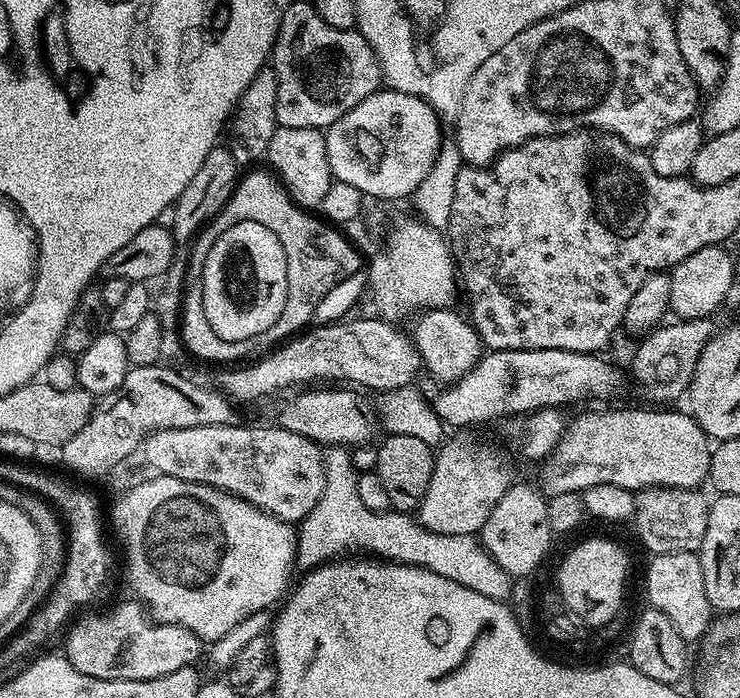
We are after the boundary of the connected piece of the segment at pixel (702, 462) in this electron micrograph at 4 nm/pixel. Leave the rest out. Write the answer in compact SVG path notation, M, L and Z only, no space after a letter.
M644 406L648 408L624 408L621 412L584 412L581 416L576 416L567 421L562 438L554 446L551 453L545 456L540 468L540 480L538 479L538 487L545 497L554 494L566 494L567 492L583 493L590 486L602 486L609 484L610 486L622 486L633 490L643 490L645 488L694 488L699 489L700 483L703 485L708 478L710 470L710 462L712 461L713 445L710 438L698 426L698 422L687 411L681 412L664 412L668 410L657 410L652 406Z

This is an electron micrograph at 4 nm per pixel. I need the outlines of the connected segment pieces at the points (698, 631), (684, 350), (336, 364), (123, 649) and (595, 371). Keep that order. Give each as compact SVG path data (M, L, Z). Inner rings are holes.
M671 552L661 556L653 555L652 561L648 564L648 573L644 576L644 588L648 591L647 603L651 607L662 610L666 618L670 618L670 623L674 625L674 630L682 634L686 642L699 642L703 640L708 628L714 619L714 610L710 606L710 598L706 598L706 582L702 578L702 562L695 552Z
M677 319L676 324L661 323L639 341L636 353L632 356L632 376L645 396L645 401L656 406L664 406L667 400L676 400L687 393L690 382L694 378L694 366L698 366L698 358L702 358L702 350L706 342L714 334L713 321Z
M383 318L375 319L349 319L347 322L309 327L295 338L261 355L257 364L245 363L233 367L236 368L233 372L222 373L214 381L215 387L233 402L260 400L283 388L295 389L297 386L312 386L317 382L343 382L348 386L361 384L364 388L373 388L376 394L409 387L415 381L412 379L422 372L420 351L407 331L399 332L395 323Z
M131 603L120 604L101 616L81 615L77 624L67 629L62 652L78 674L103 680L149 680L197 663L195 660L202 656L202 641L193 632L177 624L161 624L152 619L143 604Z
M488 350L481 355L480 361L475 364L461 380L457 380L455 384L441 387L440 393L437 394L436 400L434 396L434 407L438 418L443 420L449 429L452 428L468 428L471 424L488 424L491 420L500 420L503 416L523 417L530 412L536 412L539 408L557 408L565 406L564 404L572 404L579 396L597 396L598 399L604 400L607 396L612 396L620 388L620 372L605 357L600 354L590 352L571 352L570 350L498 350L497 352Z

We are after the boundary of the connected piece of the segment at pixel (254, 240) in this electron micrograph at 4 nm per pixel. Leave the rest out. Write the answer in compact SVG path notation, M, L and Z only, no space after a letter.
M238 222L214 242L204 263L202 306L206 322L223 340L253 340L278 322L286 306L286 254L265 226Z

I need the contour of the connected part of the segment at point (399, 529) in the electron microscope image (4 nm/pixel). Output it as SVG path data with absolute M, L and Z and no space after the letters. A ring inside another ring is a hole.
M332 446L324 452L324 485L322 498L318 498L314 510L306 514L306 518L299 521L296 528L296 563L300 570L316 568L320 564L331 564L337 558L347 557L349 554L371 554L384 562L397 564L413 564L419 568L430 570L434 574L442 574L442 578L450 578L450 582L458 582L470 590L478 590L478 594L486 594L486 598L507 601L511 594L513 577L509 576L498 562L485 548L480 545L476 536L463 536L462 534L434 534L434 530L426 530L419 519L413 518L409 513L389 510L375 512L366 510L362 506L362 498L358 498L356 485L357 470L352 465L352 453L347 447Z

